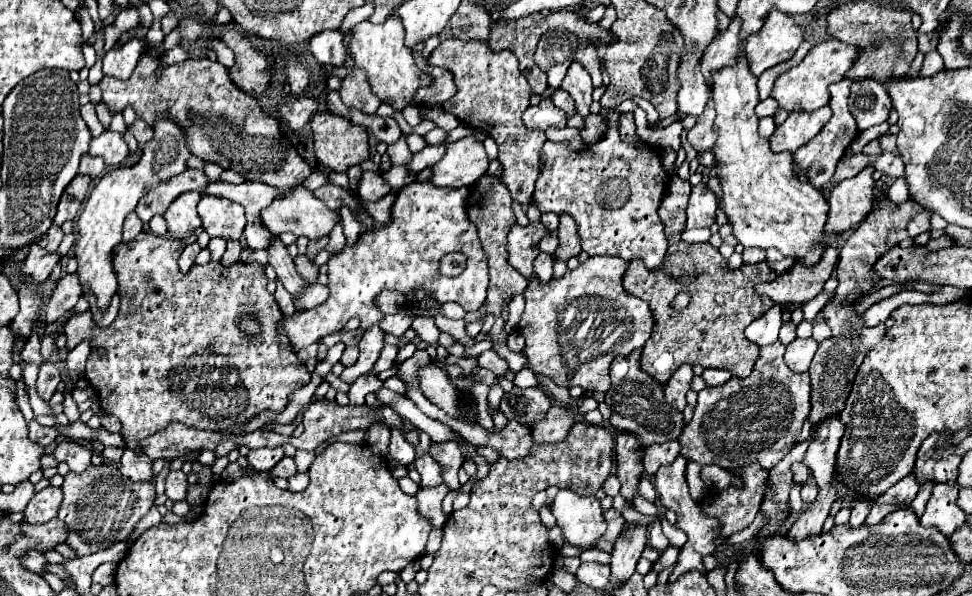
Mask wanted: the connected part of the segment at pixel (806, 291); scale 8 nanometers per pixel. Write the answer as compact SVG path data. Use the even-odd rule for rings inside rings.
M829 245L825 253L821 255L821 261L817 265L793 265L789 273L777 275L775 281L771 283L757 283L757 295L767 295L775 303L791 303L791 305L803 305L811 301L817 293L821 293L823 283L833 275L833 269L837 265L839 251Z

